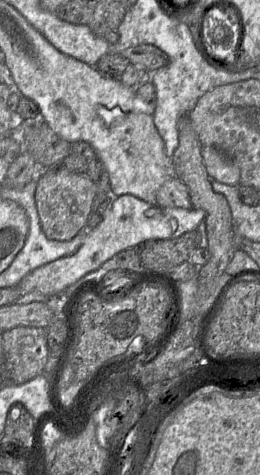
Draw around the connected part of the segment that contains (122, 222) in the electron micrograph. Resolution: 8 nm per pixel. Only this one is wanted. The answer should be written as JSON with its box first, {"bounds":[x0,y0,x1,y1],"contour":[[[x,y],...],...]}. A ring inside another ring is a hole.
{"bounds":[18,194,206,297],"contour":[[[129,194],[117,196],[101,223],[87,231],[83,244],[75,253],[36,268],[22,278],[18,287],[22,290],[22,296],[50,297],[65,291],[86,274],[99,269],[117,253],[137,248],[146,241],[179,237],[187,231],[197,229],[205,216],[206,212],[200,208],[162,207]]]}

